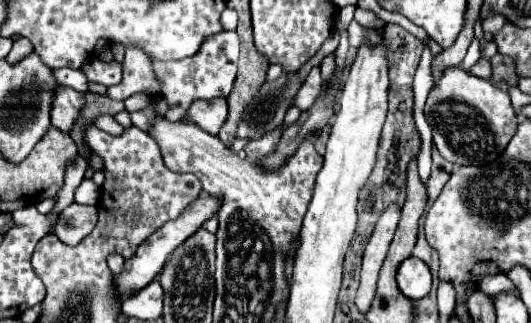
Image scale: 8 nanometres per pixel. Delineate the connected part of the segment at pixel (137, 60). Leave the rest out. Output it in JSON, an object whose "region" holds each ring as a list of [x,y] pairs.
{"region":[[[137,45],[125,47],[125,61],[123,61],[123,83],[109,87],[109,97],[113,101],[125,101],[135,93],[157,91],[157,83],[153,83],[153,69],[151,61],[145,51]]]}

